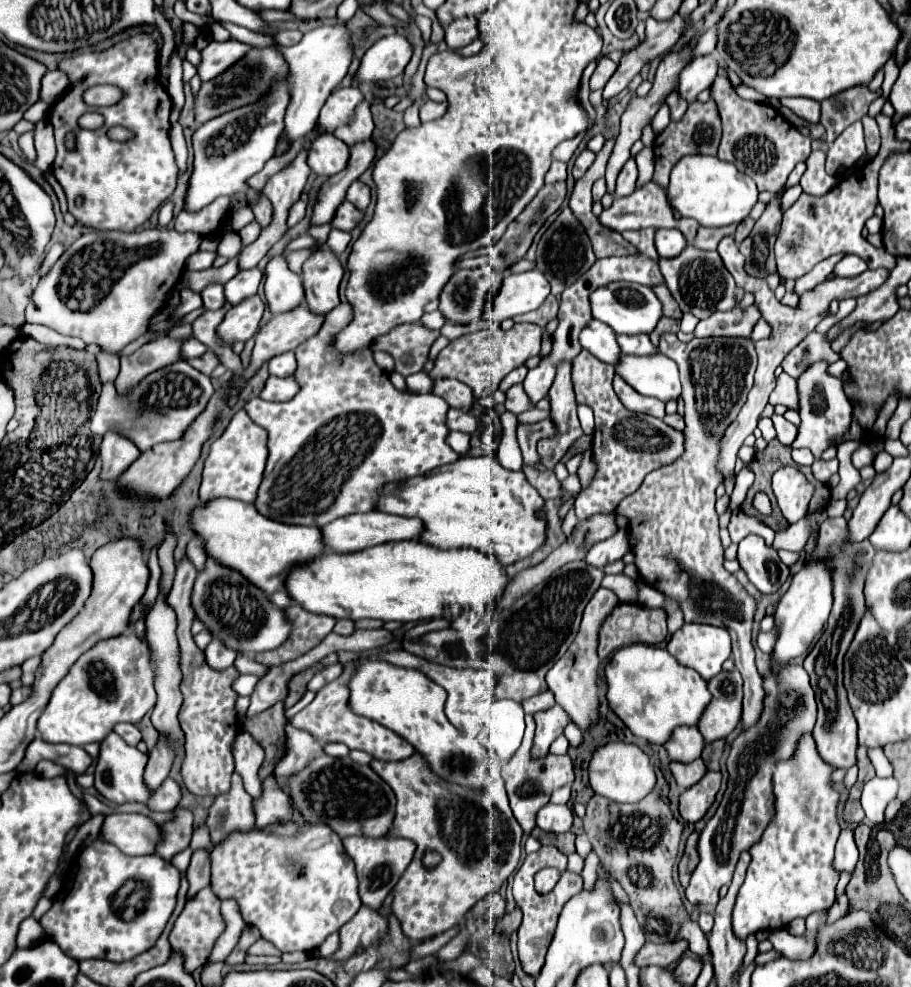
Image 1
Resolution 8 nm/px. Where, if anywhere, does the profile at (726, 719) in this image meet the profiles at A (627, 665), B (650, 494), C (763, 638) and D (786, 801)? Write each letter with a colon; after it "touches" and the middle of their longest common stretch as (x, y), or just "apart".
A: touches (709, 702)
B: touches (742, 691)
C: apart
D: apart

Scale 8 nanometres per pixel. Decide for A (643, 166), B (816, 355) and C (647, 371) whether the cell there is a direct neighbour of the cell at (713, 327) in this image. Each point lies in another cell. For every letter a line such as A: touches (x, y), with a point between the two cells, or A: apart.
A: apart
B: apart
C: apart

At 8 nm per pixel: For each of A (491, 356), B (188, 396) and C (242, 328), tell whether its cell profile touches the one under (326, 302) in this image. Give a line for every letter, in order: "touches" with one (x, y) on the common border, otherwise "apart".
A: apart
B: apart
C: apart

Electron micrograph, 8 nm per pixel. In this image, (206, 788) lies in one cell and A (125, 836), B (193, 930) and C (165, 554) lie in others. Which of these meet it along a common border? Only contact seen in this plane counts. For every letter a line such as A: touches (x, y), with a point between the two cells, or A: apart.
A: apart
B: apart
C: touches (173, 576)

